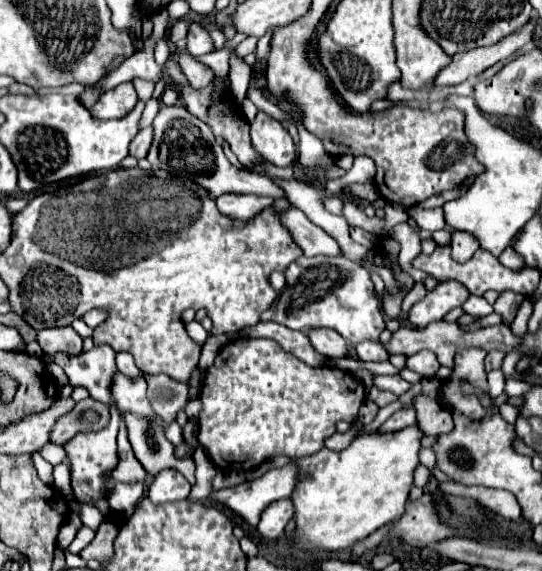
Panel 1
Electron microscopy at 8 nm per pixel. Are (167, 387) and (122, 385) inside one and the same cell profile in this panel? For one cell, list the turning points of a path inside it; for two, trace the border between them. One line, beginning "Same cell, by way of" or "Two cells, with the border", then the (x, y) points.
Two cells, with the border (144, 376), (148, 384), (148, 388), (146, 391), (148, 401), (151, 403), (152, 409), (158, 414), (159, 418)

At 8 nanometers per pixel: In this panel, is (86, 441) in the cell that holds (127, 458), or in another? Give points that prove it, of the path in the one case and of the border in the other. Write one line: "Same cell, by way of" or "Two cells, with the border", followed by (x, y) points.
Two cells, with the border (110, 476), (112, 474), (112, 471), (116, 468), (116, 463), (118, 463), (117, 438), (120, 430), (120, 423), (123, 421)

